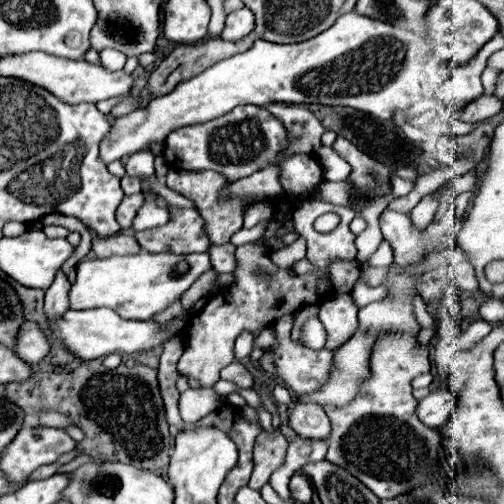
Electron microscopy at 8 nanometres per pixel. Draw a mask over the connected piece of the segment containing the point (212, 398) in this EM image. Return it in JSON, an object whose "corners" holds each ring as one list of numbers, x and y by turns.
{"corners":[[188,388,180,396,180,416,186,424,192,426,198,420,202,420,202,416,220,408,220,404,224,402,226,402,226,396,216,394,212,388,198,388,198,390]]}

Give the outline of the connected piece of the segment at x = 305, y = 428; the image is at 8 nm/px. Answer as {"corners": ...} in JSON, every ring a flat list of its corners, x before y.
{"corners":[[298,404,290,416,290,428,304,440,328,440,330,424,326,412,314,404]]}

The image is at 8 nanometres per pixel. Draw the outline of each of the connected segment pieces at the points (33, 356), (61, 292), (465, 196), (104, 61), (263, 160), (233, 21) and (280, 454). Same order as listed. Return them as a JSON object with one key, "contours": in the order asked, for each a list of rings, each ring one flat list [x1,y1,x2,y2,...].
{"contours":[[[26,322,20,328,14,350,28,364,38,364,50,352,50,342,48,342,48,336,44,334,44,330,36,322]],[[60,270,56,274,54,284,46,290,44,310,46,310,48,318,58,320,60,316,64,316,64,312,68,312,68,308,70,308,70,304,68,304,68,292,70,292,70,282,64,276,64,272]],[[474,191,464,192,458,195,454,201,456,214,463,216,469,205,469,200,474,196]],[[106,48,100,52,100,64,108,66,108,70,122,70,128,58,124,58,120,52,116,52,114,48]],[[236,106,216,120,171,132,164,146,164,158,172,168,216,170,234,182,274,162,284,146,286,128,278,118,268,116,268,110,262,106]],[[240,8,240,10,234,10,226,16,226,24,224,24,224,30,222,30,220,38,222,40,240,40,252,28,254,28,252,12,248,8]],[[262,430,258,434,254,446,254,472,248,482,250,488,262,488,270,480,270,474,284,462,286,448,288,442,280,430,276,430,274,434]]]}

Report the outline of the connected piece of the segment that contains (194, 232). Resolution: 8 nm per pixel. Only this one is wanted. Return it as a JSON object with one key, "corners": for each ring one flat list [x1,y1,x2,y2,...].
{"corners":[[168,202,162,206,168,208,170,220,160,228,150,228,136,232,136,240,142,250,148,252,176,252,176,254,190,254,190,252,206,252,210,240,204,232,204,222,194,208,176,208]]}

